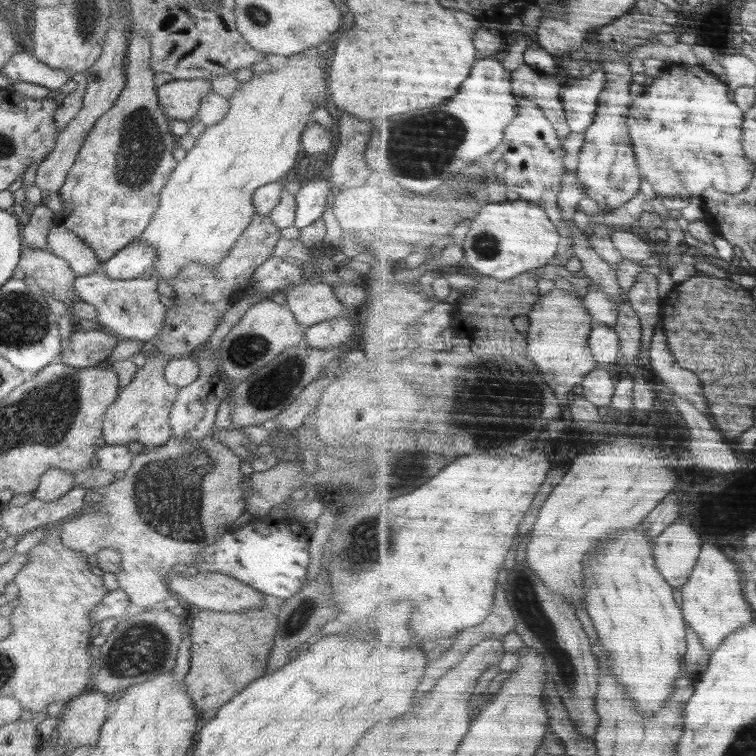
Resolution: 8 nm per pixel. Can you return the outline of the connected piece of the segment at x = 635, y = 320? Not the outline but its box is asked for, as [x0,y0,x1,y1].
[615,298,642,364]

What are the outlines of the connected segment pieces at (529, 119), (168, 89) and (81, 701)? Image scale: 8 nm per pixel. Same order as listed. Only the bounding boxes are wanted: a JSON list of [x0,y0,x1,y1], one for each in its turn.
[[500,99,567,224],[157,79,212,120],[57,688,113,754]]

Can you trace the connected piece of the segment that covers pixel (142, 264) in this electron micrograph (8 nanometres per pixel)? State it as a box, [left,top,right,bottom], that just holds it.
[99,240,155,280]

